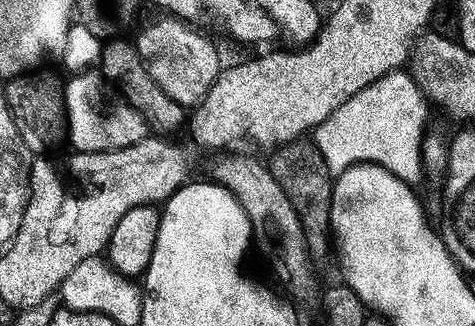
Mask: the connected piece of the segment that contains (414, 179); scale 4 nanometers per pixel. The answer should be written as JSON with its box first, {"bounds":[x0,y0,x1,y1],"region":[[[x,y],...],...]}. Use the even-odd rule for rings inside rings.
{"bounds":[311,71,428,185],"region":[[[406,71],[390,72],[365,86],[345,102],[325,122],[312,129],[311,142],[332,173],[344,172],[355,164],[379,164],[406,184],[418,185],[423,170],[423,137],[428,101]]]}

